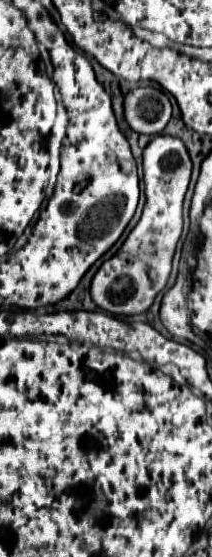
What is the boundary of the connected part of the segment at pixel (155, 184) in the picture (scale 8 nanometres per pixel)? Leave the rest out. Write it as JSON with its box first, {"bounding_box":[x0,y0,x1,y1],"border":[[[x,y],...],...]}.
{"bounding_box":[91,134,191,316],"border":[[[157,134],[143,150],[145,172],[145,208],[141,220],[131,230],[119,252],[105,260],[91,282],[91,298],[101,308],[115,316],[133,316],[145,312],[159,290],[165,288],[175,246],[183,230],[183,198],[191,178],[191,158],[181,138]]]}

